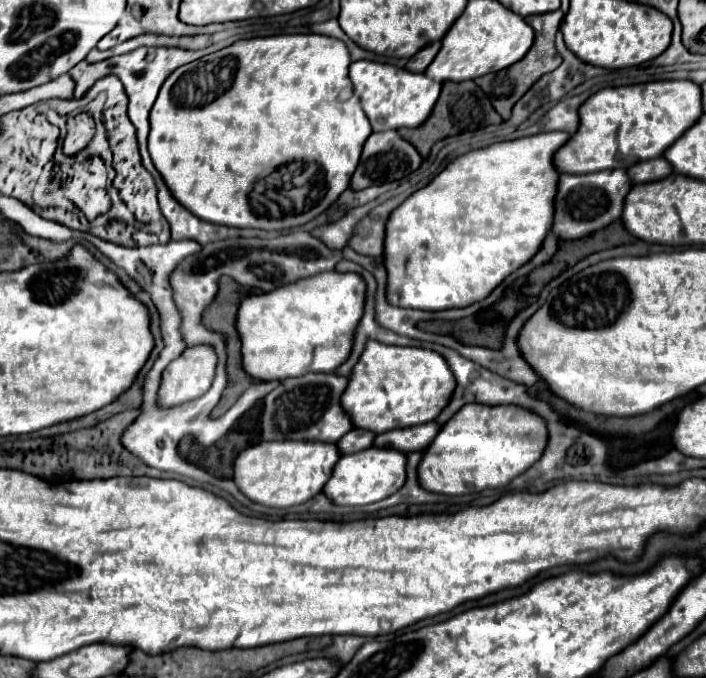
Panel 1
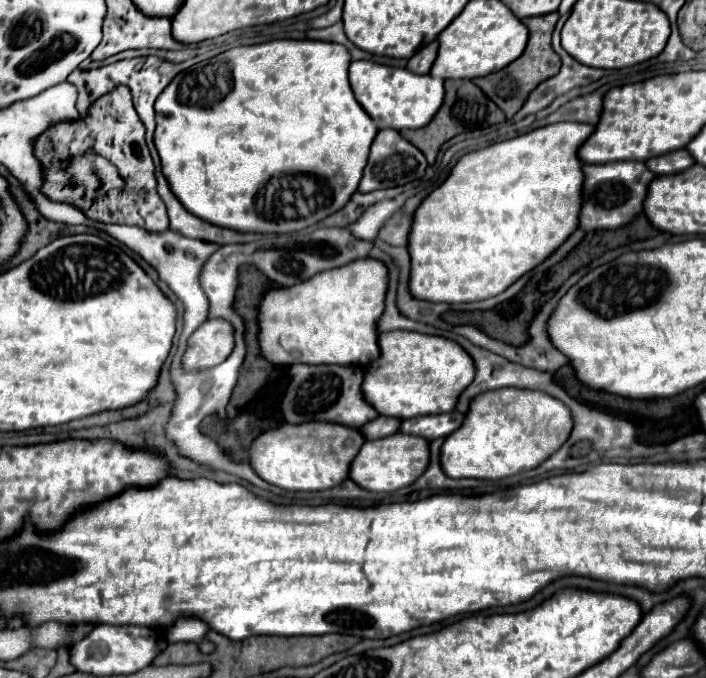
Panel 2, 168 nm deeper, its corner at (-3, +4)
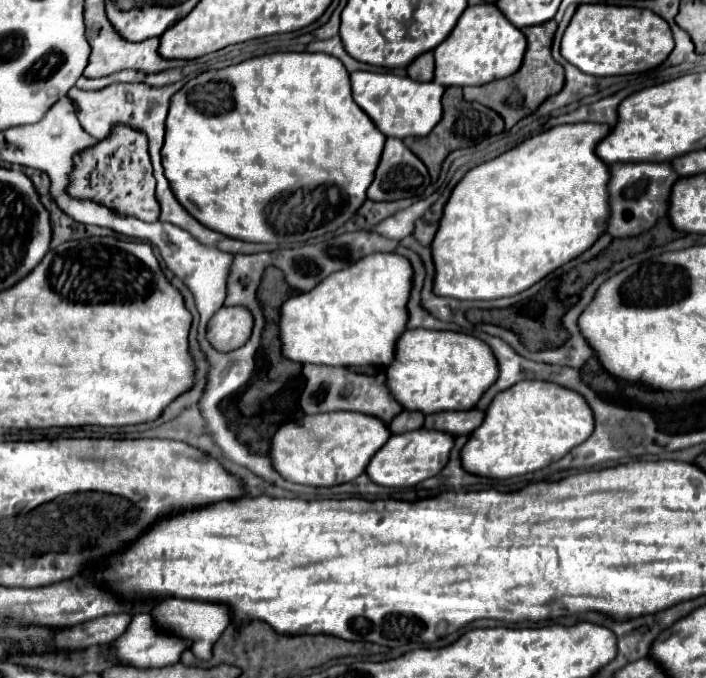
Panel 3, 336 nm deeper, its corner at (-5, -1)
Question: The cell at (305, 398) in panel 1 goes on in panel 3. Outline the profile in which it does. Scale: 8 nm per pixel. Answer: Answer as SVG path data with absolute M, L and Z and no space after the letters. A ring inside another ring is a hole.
M304 365L306 387L300 395L300 409L304 415L332 413L332 411L354 411L376 417L388 423L402 407L388 395L386 371L382 367L328 367L328 365Z

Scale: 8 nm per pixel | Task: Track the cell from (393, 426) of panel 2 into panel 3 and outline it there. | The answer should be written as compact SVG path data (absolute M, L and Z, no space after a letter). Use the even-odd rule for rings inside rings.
M402 411L402 413L398 413L398 415L388 423L388 431L390 431L392 435L400 435L400 433L406 433L406 431L414 431L414 429L420 429L420 427L422 427L422 421L424 421L424 415L422 415L422 413Z

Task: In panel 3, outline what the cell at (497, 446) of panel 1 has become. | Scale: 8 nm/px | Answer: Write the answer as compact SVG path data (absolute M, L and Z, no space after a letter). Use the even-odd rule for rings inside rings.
M520 381L520 385L492 399L482 425L472 431L462 447L460 461L464 471L472 475L494 479L526 475L562 459L570 449L586 441L592 431L594 417L580 393L548 381Z

